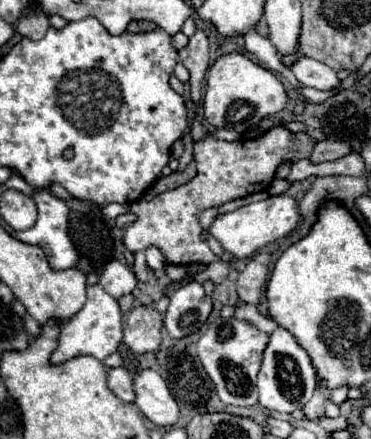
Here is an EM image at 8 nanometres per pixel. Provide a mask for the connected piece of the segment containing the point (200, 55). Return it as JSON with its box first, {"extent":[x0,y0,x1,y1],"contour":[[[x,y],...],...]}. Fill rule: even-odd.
{"extent":[178,29,208,104],"contour":[[[201,29],[196,30],[194,36],[190,36],[188,46],[184,46],[182,50],[178,50],[180,54],[180,62],[188,68],[190,72],[190,94],[192,94],[192,102],[198,104],[200,102],[200,88],[204,80],[206,70],[208,70],[208,38]]]}

